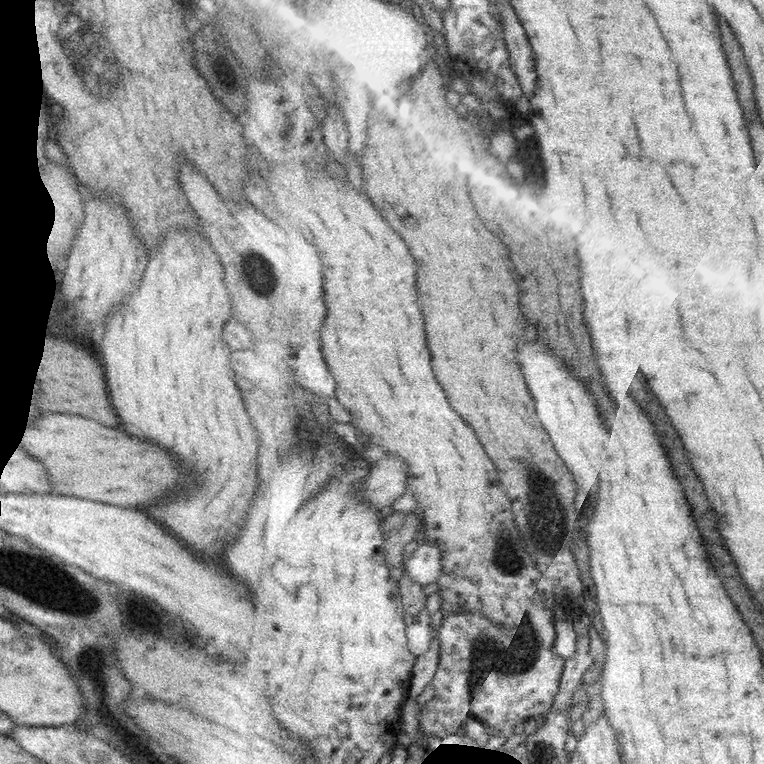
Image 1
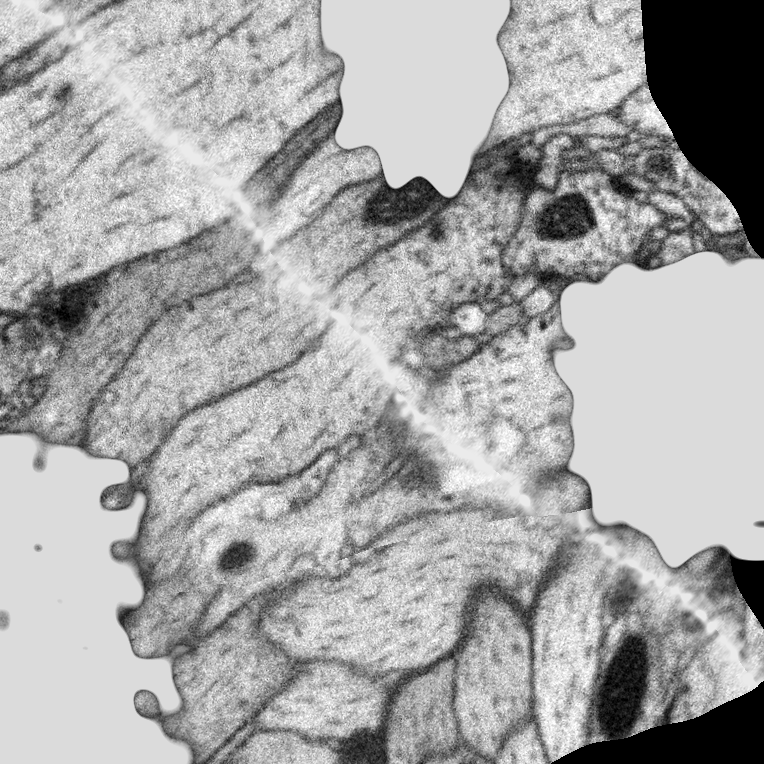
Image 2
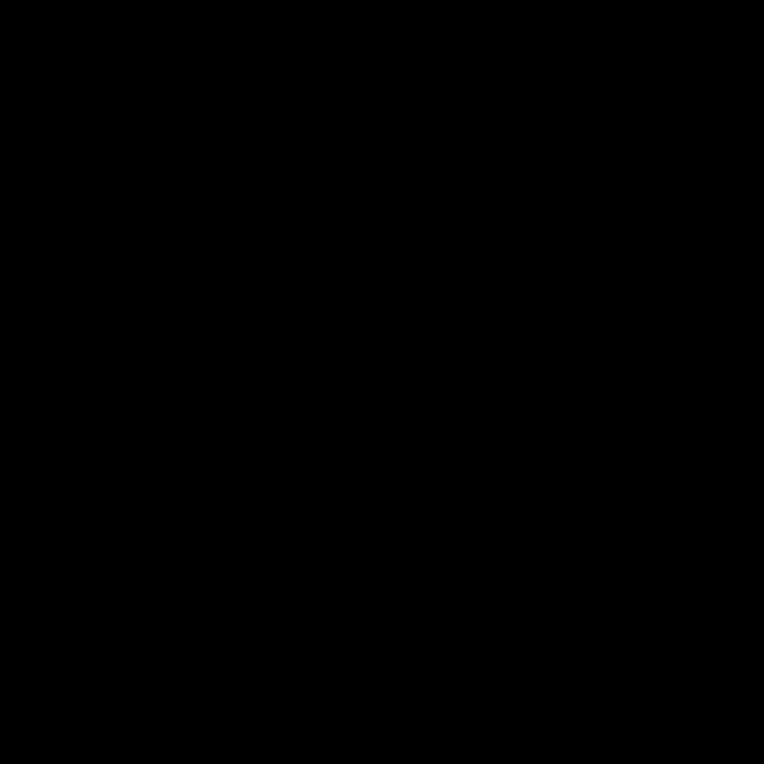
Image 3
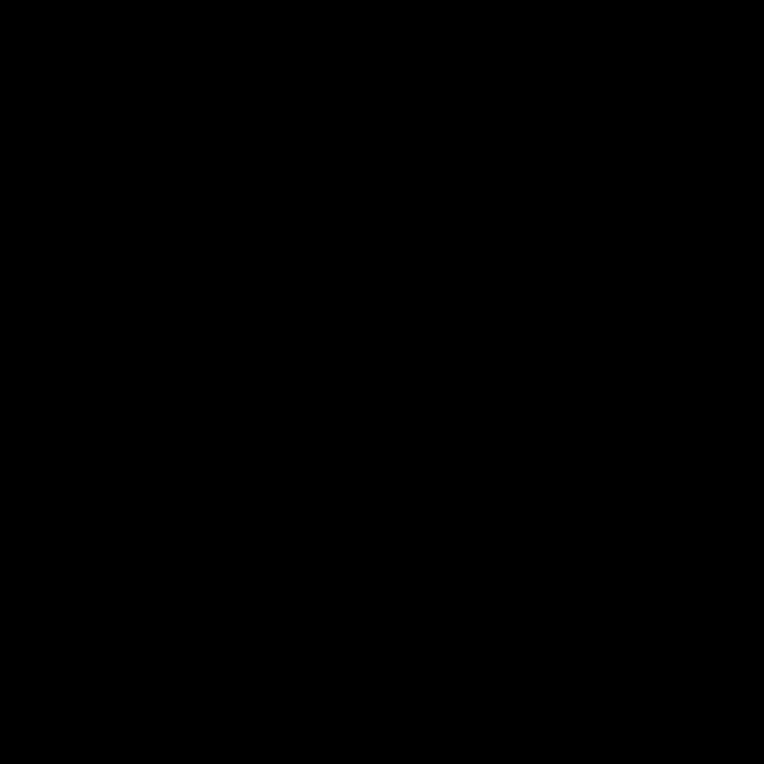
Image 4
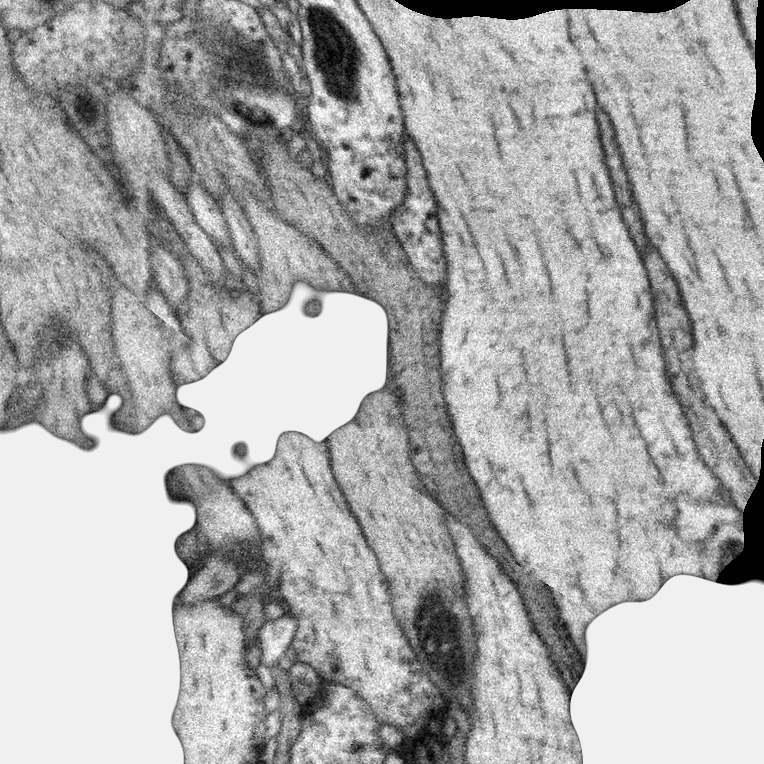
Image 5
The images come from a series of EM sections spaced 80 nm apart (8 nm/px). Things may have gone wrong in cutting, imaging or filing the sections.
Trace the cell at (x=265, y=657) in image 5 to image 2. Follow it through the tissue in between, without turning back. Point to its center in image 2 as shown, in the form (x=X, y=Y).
(x=469, y=315)

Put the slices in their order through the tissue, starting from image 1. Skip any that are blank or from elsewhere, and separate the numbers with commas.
1, 2, 5

